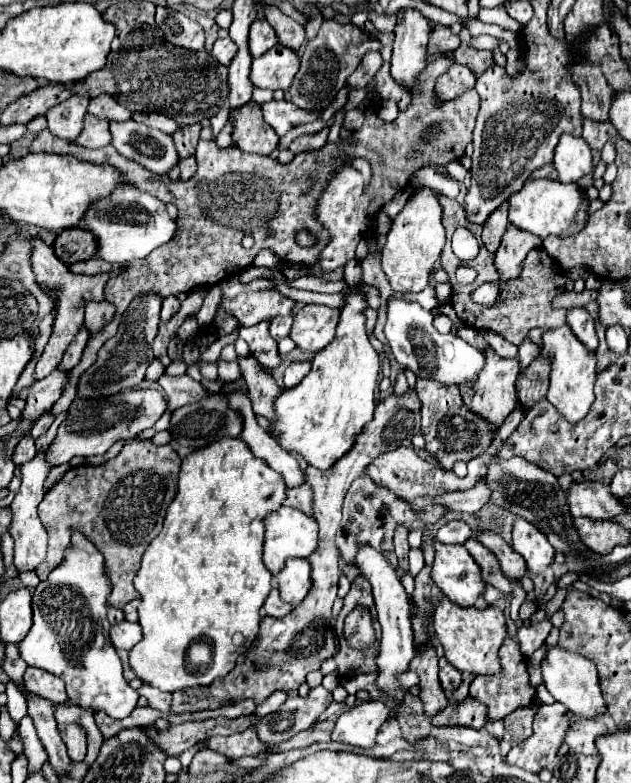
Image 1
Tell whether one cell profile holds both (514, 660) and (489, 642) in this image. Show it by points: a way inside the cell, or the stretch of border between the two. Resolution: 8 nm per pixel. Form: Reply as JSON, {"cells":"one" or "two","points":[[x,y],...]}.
{"cells":"two","points":[[477,676],[490,676],[495,674],[501,674],[499,650],[501,650],[501,646],[503,645],[503,642],[505,642],[507,637]]}

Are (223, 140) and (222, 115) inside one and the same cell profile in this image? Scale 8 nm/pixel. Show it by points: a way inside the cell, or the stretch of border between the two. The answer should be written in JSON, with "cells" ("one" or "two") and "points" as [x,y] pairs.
{"cells":"two","points":[[215,141],[216,135],[218,135],[218,133],[222,131],[224,125],[226,125],[226,123],[228,123],[230,119]]}

